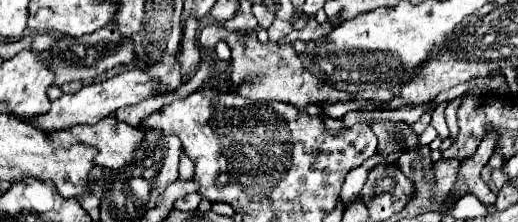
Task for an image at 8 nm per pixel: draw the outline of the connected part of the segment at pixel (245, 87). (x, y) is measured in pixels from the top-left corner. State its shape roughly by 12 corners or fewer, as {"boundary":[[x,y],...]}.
{"boundary":[[220,25],[198,35],[210,49],[226,39],[236,95],[304,109],[348,101],[314,77],[292,45]]}

